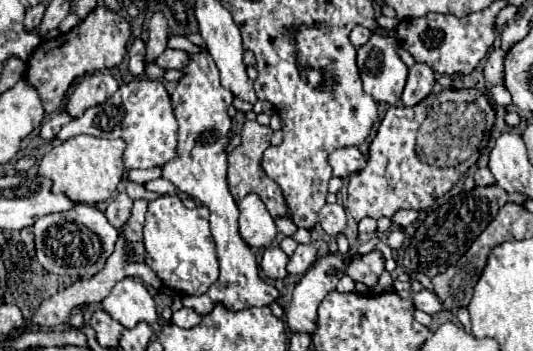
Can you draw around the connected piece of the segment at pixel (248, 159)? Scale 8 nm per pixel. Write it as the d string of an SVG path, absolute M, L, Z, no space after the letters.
M246 121L244 129L242 129L242 143L234 151L228 153L228 185L230 185L230 193L232 193L234 201L240 201L248 193L256 193L256 195L260 195L260 199L264 201L264 205L268 207L272 217L290 217L290 211L288 211L280 185L276 185L276 181L272 181L262 171L262 155L270 147L272 133L274 131L270 127L264 127L258 121Z

